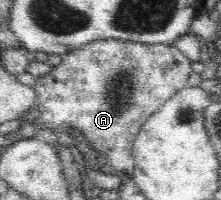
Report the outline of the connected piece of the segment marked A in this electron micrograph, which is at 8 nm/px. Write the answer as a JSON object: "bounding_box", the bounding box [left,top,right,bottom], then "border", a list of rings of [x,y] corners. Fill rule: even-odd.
{"bounding_box":[16,39,193,176],"border":[[[117,39],[84,44],[81,48],[65,53],[60,64],[52,67],[47,74],[36,77],[31,86],[36,91],[36,106],[16,119],[19,122],[16,131],[25,124],[33,126],[35,137],[45,129],[55,134],[62,131],[69,135],[77,131],[98,153],[98,158],[105,157],[116,174],[127,176],[134,168],[132,148],[136,135],[150,116],[162,108],[162,104],[188,86],[188,78],[193,72],[192,63],[175,45],[141,44]]]}

